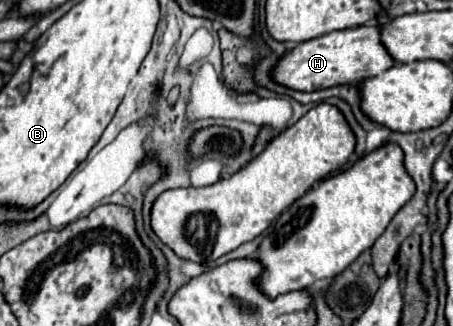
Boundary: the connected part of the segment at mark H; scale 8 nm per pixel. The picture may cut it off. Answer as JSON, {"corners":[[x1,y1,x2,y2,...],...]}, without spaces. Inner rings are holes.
{"corners":[[358,26,300,42,278,60,278,64,272,70,272,80,292,90,314,92,340,84,360,84,366,78,386,72,392,64,394,60,380,44,380,28]]}

